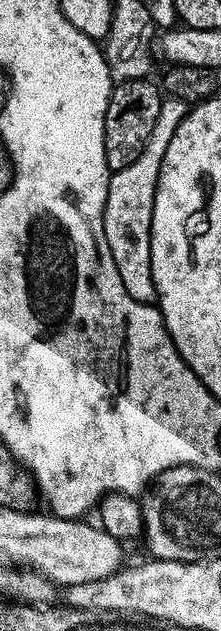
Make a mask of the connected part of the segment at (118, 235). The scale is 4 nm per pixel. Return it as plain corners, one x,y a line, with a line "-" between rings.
163,98
160,117
156,117
156,125
152,125
144,153
140,153
140,157
136,157
128,169
113,172
108,185
108,197
104,205
104,237
108,241
108,249
112,249
112,261
116,261
116,269
120,273
120,281
124,281
124,289
128,289
128,297
141,303
154,303
158,297
152,281
152,209
160,165
164,161
164,153
168,153
168,141
172,141
172,133
176,133
187,110
187,104
179,99

